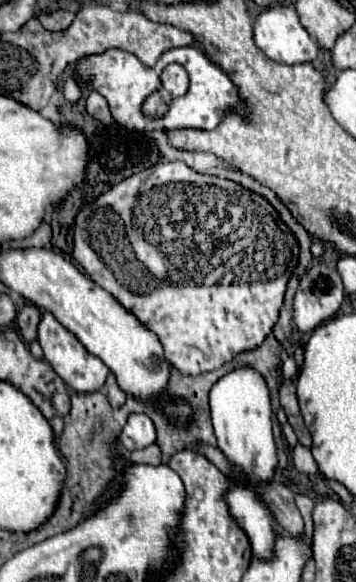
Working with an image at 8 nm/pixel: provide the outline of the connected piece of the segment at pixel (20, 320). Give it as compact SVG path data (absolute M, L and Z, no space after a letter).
M26 305L18 317L16 317L16 325L18 325L18 333L26 343L32 343L36 339L36 327L40 321L40 311L36 305Z

